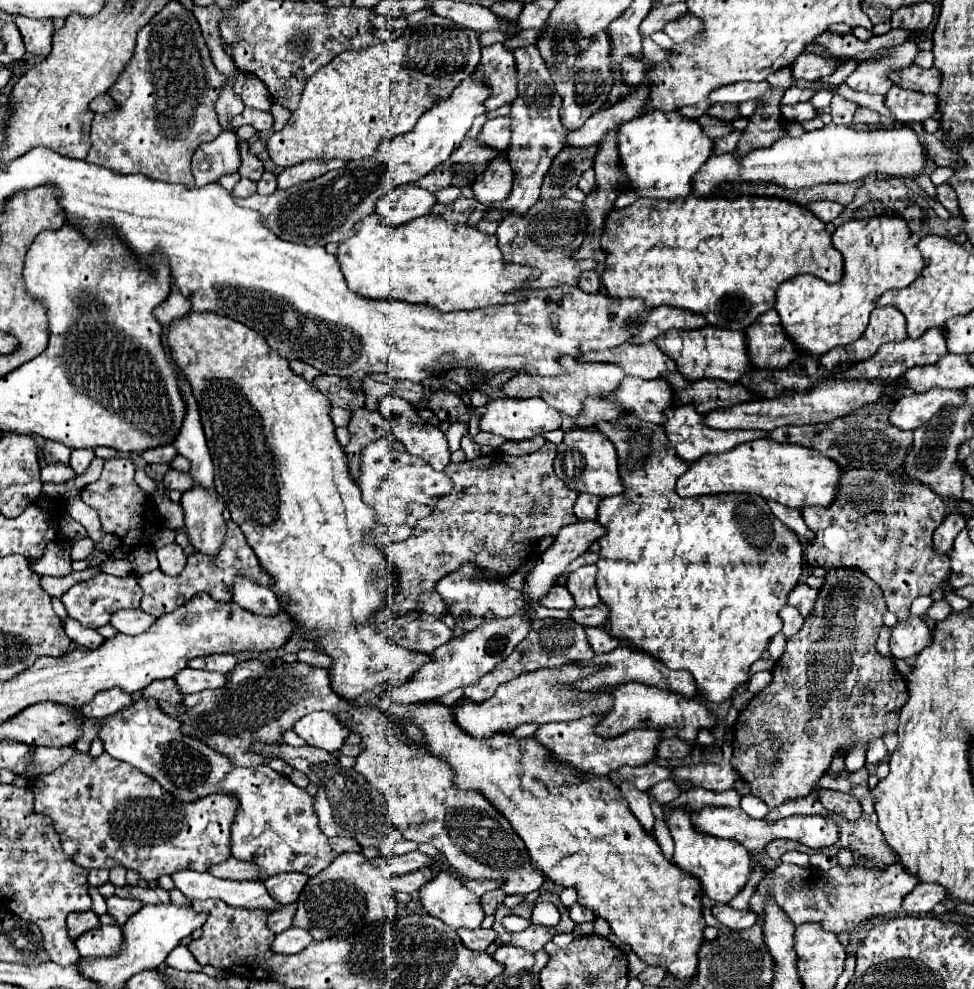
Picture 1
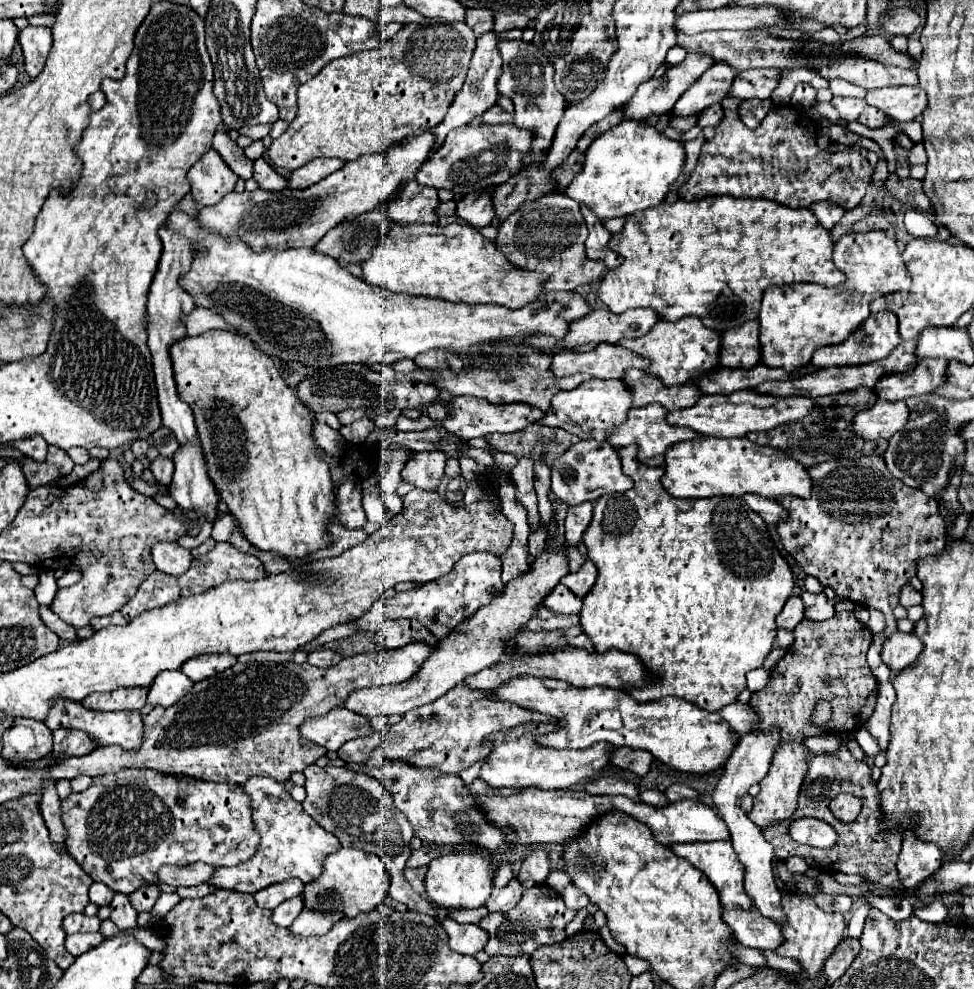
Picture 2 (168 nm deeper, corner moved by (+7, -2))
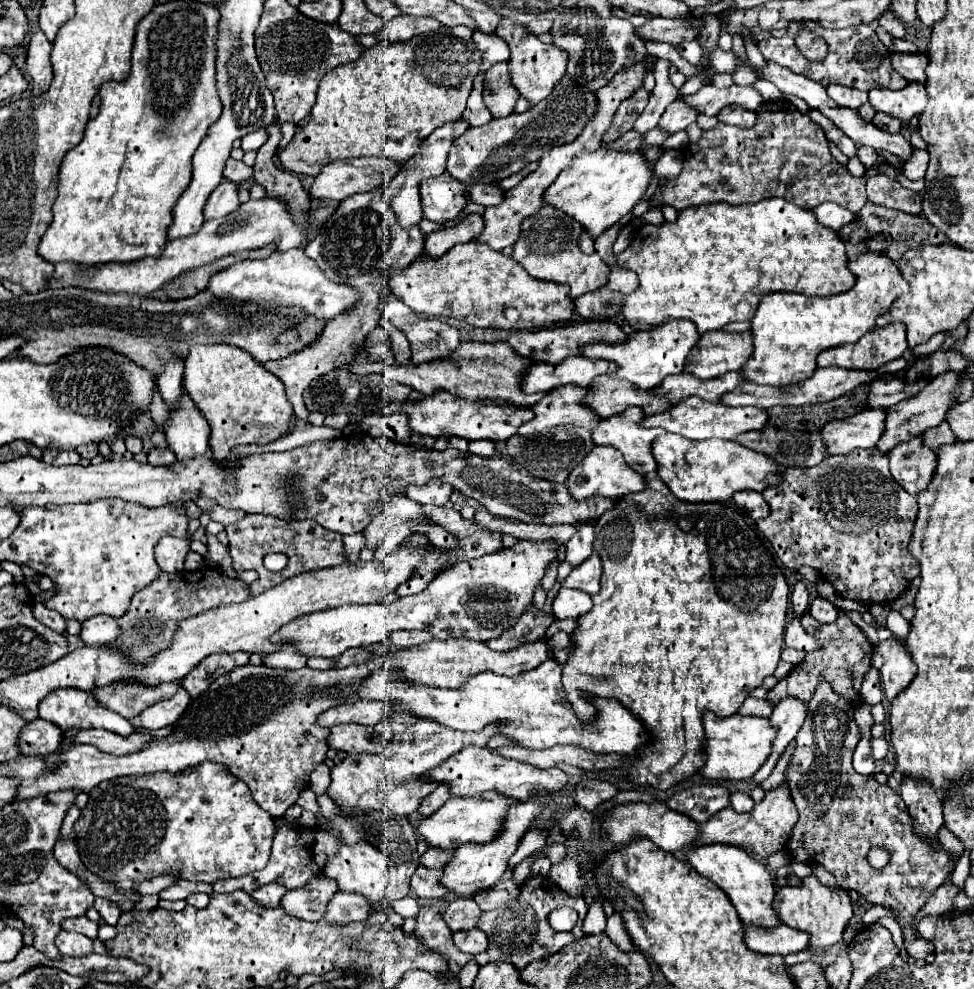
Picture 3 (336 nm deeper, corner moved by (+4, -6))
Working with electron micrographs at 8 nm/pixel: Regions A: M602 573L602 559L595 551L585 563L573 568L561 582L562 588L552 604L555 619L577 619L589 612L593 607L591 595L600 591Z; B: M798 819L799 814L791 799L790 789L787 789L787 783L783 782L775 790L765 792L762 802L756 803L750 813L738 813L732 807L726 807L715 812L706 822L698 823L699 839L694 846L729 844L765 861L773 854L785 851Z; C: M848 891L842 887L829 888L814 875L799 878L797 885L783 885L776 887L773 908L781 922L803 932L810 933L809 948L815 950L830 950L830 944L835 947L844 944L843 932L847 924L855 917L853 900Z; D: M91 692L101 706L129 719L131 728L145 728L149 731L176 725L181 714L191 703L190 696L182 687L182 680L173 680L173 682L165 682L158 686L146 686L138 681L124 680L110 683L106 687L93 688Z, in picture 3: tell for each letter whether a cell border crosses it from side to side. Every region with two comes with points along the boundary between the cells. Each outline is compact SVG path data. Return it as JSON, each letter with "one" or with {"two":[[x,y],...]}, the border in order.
{"A":{"two":[[562,587],[572,587],[591,594]]},"B":"one","C":"one","D":{"two":[[181,686],[171,697],[159,699],[147,705],[129,719]]}}

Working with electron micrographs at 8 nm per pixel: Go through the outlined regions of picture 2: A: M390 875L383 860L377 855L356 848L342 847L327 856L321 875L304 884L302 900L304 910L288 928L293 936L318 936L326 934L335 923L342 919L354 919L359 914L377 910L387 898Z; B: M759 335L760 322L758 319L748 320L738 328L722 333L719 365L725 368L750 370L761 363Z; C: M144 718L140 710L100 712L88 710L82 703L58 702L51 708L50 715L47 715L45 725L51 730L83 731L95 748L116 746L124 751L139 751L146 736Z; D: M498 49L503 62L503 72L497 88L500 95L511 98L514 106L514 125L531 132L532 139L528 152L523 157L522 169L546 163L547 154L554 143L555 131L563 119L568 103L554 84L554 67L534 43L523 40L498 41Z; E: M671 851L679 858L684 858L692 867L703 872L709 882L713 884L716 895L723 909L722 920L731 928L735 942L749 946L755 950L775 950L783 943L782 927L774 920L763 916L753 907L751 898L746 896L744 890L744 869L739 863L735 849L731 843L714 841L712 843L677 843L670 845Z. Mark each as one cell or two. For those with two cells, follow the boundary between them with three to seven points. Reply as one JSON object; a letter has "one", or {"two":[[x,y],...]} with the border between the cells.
{"A":{"two":[[304,909],[328,913],[335,912],[341,917]]},"B":"one","C":"one","D":"one","E":{"two":[[752,907],[748,909],[735,908],[723,910]]}}

